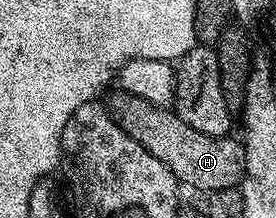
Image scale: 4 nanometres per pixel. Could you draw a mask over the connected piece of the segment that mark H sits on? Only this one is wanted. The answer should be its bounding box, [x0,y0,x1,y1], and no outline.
[107,92,245,194]

